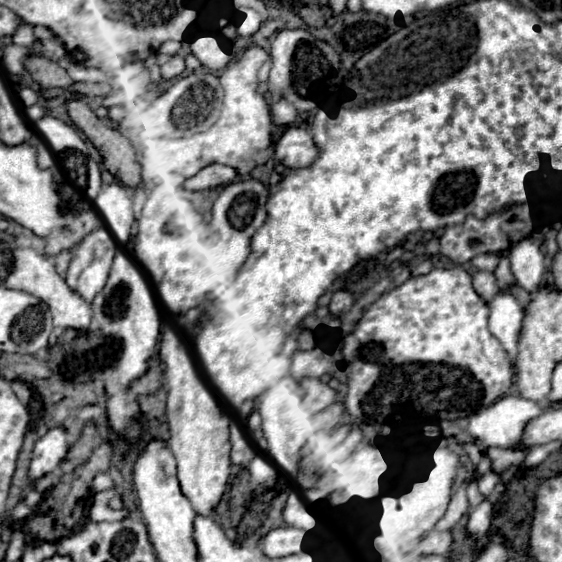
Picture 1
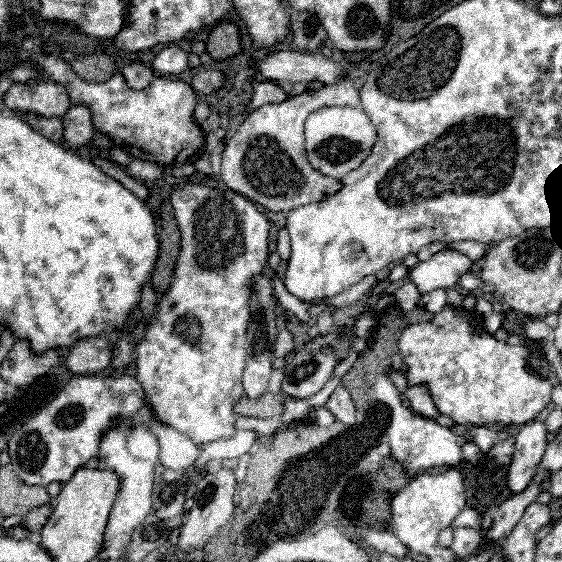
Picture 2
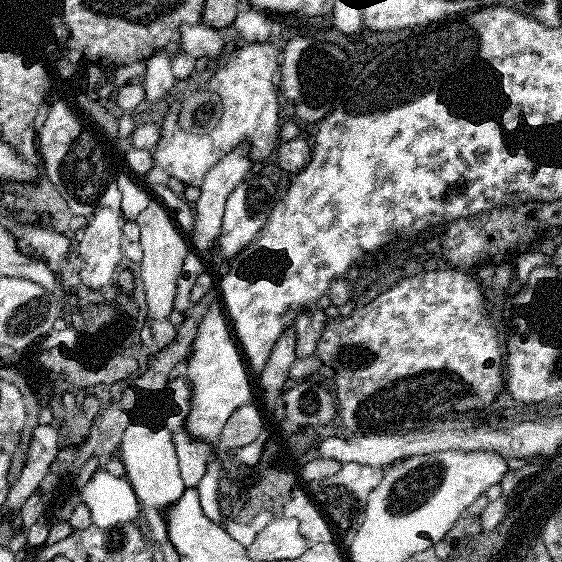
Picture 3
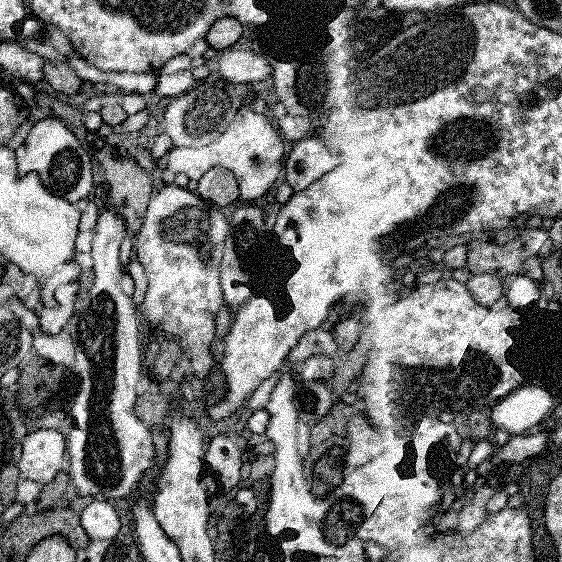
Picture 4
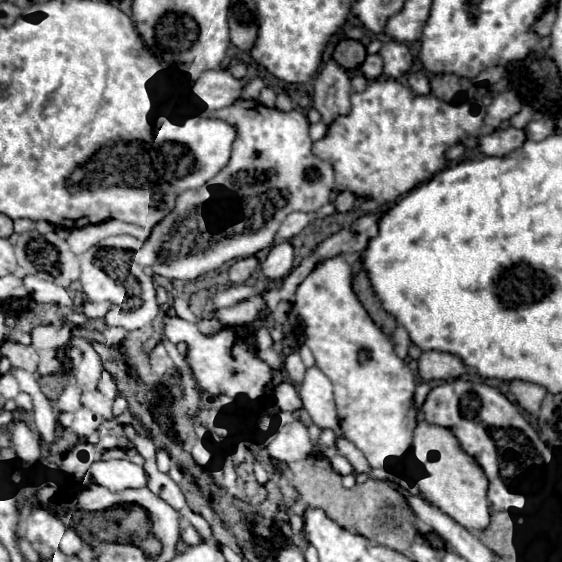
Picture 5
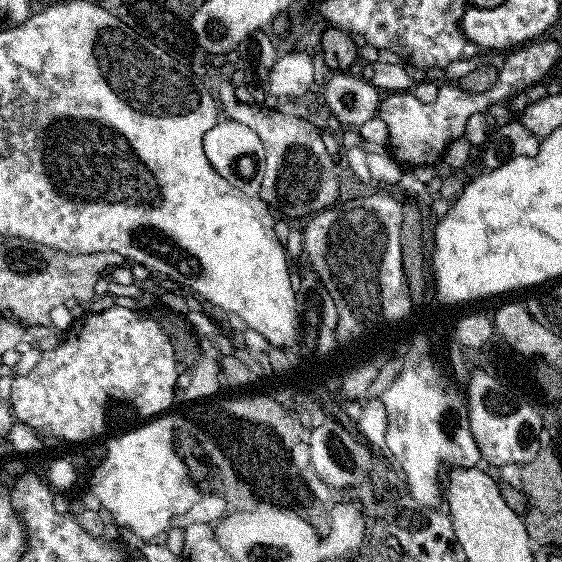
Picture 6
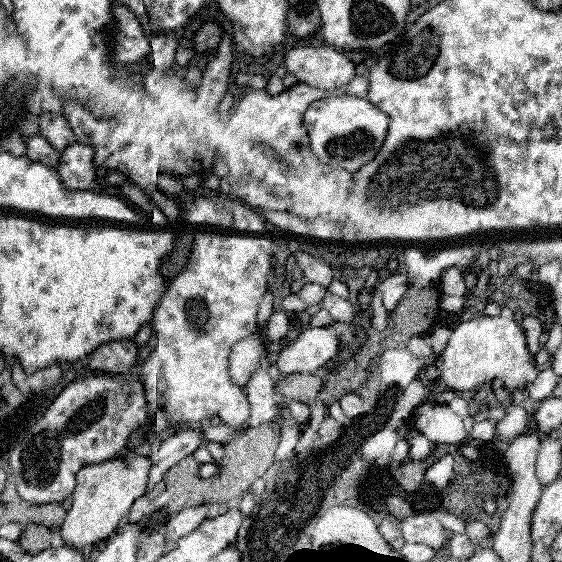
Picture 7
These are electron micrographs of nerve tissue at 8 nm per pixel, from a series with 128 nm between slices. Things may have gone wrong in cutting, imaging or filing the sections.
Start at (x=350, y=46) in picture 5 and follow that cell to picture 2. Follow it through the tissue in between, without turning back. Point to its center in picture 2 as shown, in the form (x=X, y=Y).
(x=224, y=41)

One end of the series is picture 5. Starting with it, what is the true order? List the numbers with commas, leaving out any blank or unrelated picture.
5, 7, 2, 6, 4, 1, 3

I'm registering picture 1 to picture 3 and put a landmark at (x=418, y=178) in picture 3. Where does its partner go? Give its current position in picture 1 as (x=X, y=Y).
(x=417, y=171)

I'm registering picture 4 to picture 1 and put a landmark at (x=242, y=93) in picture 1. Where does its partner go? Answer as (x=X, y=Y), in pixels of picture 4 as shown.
(x=252, y=105)

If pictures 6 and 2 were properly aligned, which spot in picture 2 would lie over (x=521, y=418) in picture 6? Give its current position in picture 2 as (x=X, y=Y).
(x=35, y=433)

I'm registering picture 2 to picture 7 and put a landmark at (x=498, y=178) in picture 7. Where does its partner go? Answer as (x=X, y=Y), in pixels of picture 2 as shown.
(x=505, y=175)

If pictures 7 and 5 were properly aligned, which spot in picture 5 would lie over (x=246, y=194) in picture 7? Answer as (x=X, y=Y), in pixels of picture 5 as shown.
(x=316, y=203)

